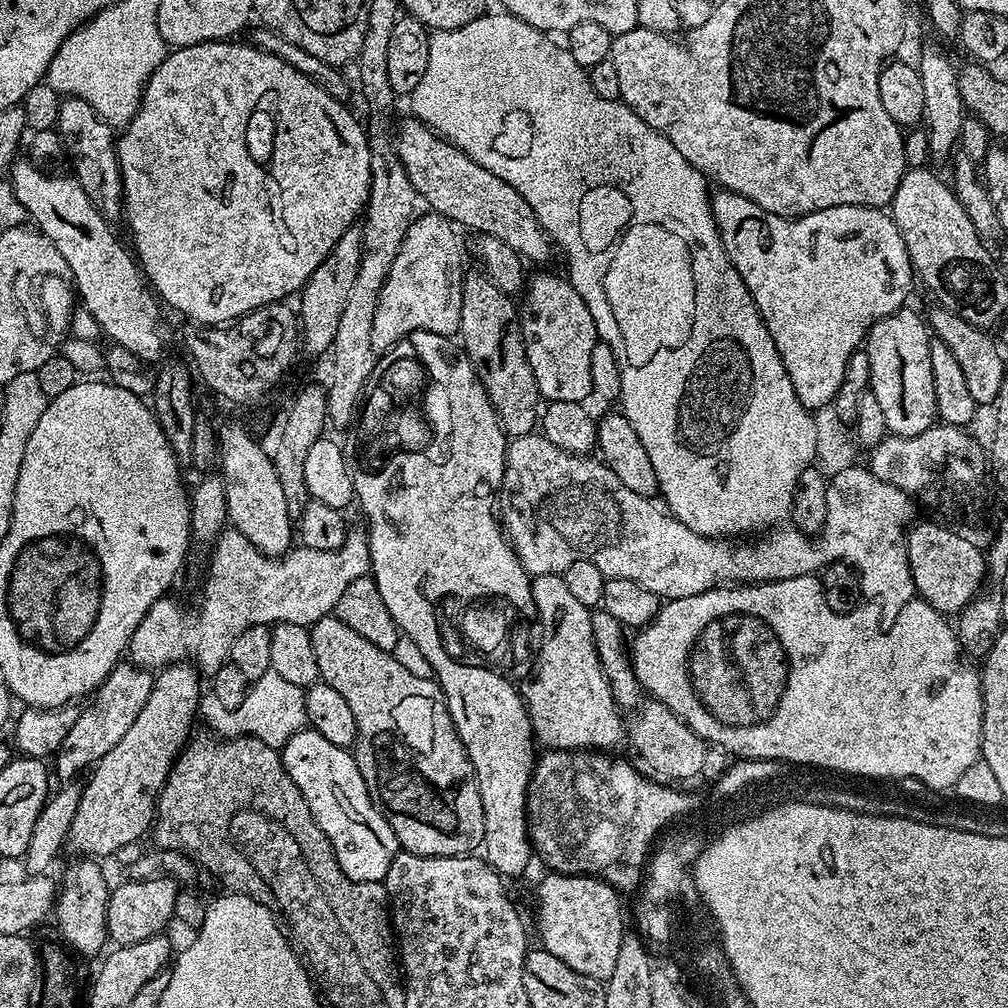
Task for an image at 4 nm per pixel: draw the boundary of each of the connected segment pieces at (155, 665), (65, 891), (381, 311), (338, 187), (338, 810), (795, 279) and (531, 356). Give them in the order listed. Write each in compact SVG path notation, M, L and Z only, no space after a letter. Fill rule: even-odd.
M231 526L216 537L211 545L212 557L208 560L208 573L204 576L204 589L200 592L200 609L196 616L188 617L180 609L176 600L162 598L150 606L146 618L134 630L130 645L131 663L149 670L159 670L177 662L191 661L205 677L211 678L230 657L230 646L234 646L234 638L255 624L317 624L324 616L335 613L338 598L342 598L342 590L354 582L354 578L369 575L368 533L349 531L342 546L335 552L316 550L303 546L293 547L284 553L282 558L262 554L239 530Z
M76 858L76 861L64 872L64 884L59 885L54 905L54 920L60 927L63 943L73 953L99 957L105 951L108 940L108 898L110 884L104 881L104 872L92 858ZM104 948L104 949L103 949ZM101 951L101 952L100 952ZM100 952L100 953L99 953Z
M431 210L425 213L425 216L417 215L406 230L401 249L380 290L370 331L371 345L377 354L387 352L412 332L433 332L445 338L459 333L466 275L464 260L460 257L462 240L460 244L451 220Z
M236 38L207 40L169 51L144 84L138 110L116 141L116 157L124 187L122 216L125 221L128 219L128 228L132 231L131 247L141 273L167 307L169 304L196 326L228 326L255 308L287 301L291 292L292 295L299 293L314 270L318 270L326 254L330 254L334 242L338 242L338 238L342 238L342 234L357 223L371 190L368 133L365 125L352 117L351 107L332 98L290 63L257 48L252 42L239 44L238 41Z
M305 726L285 742L282 759L294 786L302 790L306 806L310 806L310 814L314 814L314 822L322 826L322 834L326 834L342 874L358 882L383 881L384 875L390 870L390 862L394 862L398 851L396 835L394 830L390 830L390 822L386 822L386 818L382 818L382 814L374 806L366 790L366 782L362 782L362 774L356 765L355 755L349 749L334 746L334 742L322 738L322 734L318 734L315 728Z
M716 190L711 193L710 199L712 217L716 223L716 229L720 231L720 241L726 250L728 260L734 266L734 270L738 270L742 282L746 282L752 295L752 301L755 302L756 309L760 311L760 317L764 320L766 330L770 330L770 338L774 338L774 346L782 358L782 366L786 366L786 374L790 374L790 382L794 382L794 394L798 394L798 402L802 402L802 406L806 406L810 410L824 408L827 404L829 407L835 401L838 390L846 378L846 366L850 362L850 358L856 352L861 351L870 329L882 318L894 314L899 308L905 307L909 303L908 295L912 292L914 273L906 250L906 242L902 242L902 234L898 230L898 226L887 211L857 204L830 206L826 210L789 218L762 210L762 206L750 202L750 198L742 198L742 194Z
M548 270L537 271L540 273L527 281L518 304L520 338L524 341L526 358L530 362L530 370L534 370L534 382L538 382L538 390L545 401L584 402L592 396L590 354L594 354L594 346L598 343L594 318L590 318L590 310L586 310L582 294L574 290L567 278L544 271Z

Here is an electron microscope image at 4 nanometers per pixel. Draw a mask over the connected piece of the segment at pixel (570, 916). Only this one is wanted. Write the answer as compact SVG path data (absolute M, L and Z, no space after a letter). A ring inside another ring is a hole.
M548 874L548 877L536 888L536 932L540 935L539 947L544 948L554 958L562 958L570 970L586 974L590 978L606 982L614 974L614 965L618 959L618 946L622 946L626 935L624 912L620 909L621 893L595 876L562 876Z

